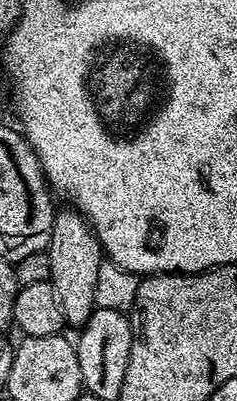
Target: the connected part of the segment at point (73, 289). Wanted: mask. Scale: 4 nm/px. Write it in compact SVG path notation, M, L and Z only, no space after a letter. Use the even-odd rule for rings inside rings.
M77 210L69 211L55 211L52 238L48 242L46 253L48 263L52 266L50 285L56 290L56 298L60 298L60 310L64 314L66 324L81 326L88 322L96 307L96 278L99 277L104 253L101 242L82 213Z

